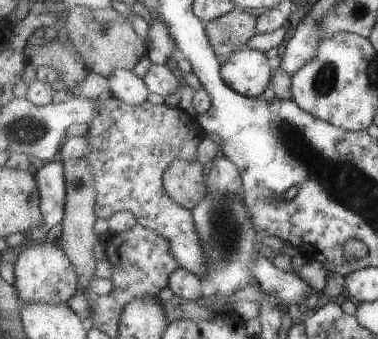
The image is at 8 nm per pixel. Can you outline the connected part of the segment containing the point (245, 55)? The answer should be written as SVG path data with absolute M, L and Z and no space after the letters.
M245 48L223 62L222 75L237 92L250 97L262 97L273 86L273 66L266 52Z

